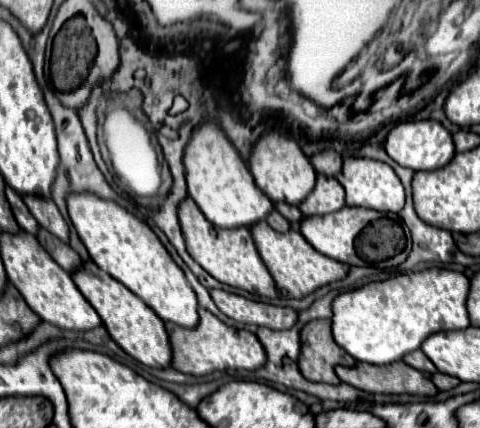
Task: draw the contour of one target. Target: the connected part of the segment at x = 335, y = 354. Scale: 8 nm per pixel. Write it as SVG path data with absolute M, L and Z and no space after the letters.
M312 320L300 330L302 352L298 356L298 368L302 376L312 382L340 384L334 366L354 366L356 360L342 350L330 332L330 320Z

